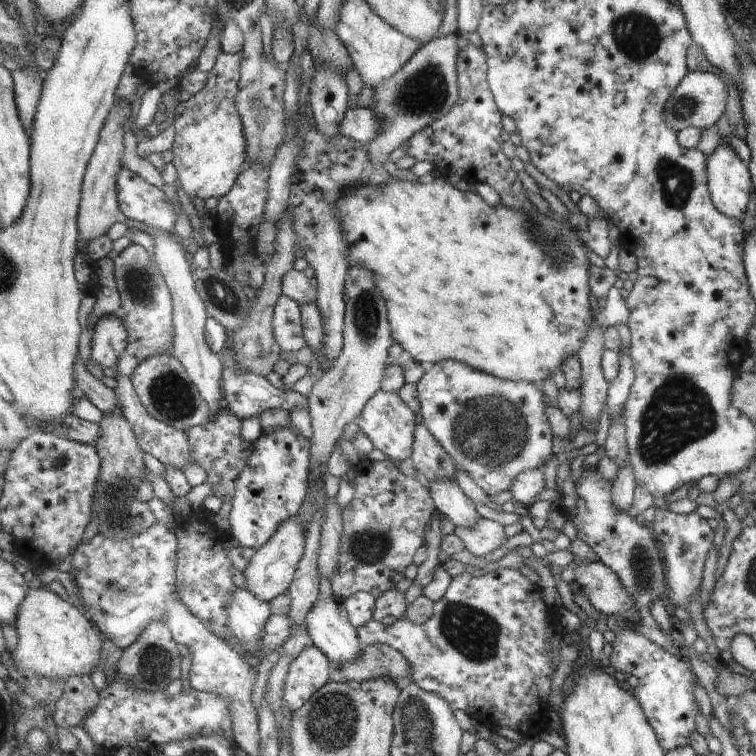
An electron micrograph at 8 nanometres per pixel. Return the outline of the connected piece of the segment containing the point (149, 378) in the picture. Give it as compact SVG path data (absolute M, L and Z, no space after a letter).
M155 355L144 360L132 375L135 391L153 418L179 431L189 431L198 425L205 427L212 421L212 413L203 397L193 384L184 364L171 356Z

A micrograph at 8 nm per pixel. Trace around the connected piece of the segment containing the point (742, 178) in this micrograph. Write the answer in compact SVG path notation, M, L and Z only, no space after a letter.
M722 143L705 158L707 190L715 210L740 221L749 202L752 182L746 165Z

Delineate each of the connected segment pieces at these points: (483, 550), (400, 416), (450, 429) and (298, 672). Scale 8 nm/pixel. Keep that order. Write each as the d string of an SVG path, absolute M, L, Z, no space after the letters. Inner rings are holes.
M479 518L477 526L467 530L467 528L457 527L455 533L465 542L466 548L474 555L481 556L489 554L509 540L505 525L486 518Z
M383 390L377 392L367 402L357 424L372 441L374 448L384 453L391 461L398 464L403 460L412 459L416 429L418 428L417 416L397 393L387 393Z
M457 360L437 362L417 384L422 422L435 436L454 464L465 470L487 494L511 491L513 482L525 470L539 469L553 456L551 432L545 418L545 400L537 384L510 381L471 368Z
M310 645L291 664L284 687L284 702L291 712L300 710L321 688L332 683L333 663L317 646Z

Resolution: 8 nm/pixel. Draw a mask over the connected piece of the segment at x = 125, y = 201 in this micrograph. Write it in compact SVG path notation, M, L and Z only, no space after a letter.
M127 168L121 170L118 187L120 210L132 223L150 225L175 234L177 213L160 188Z

